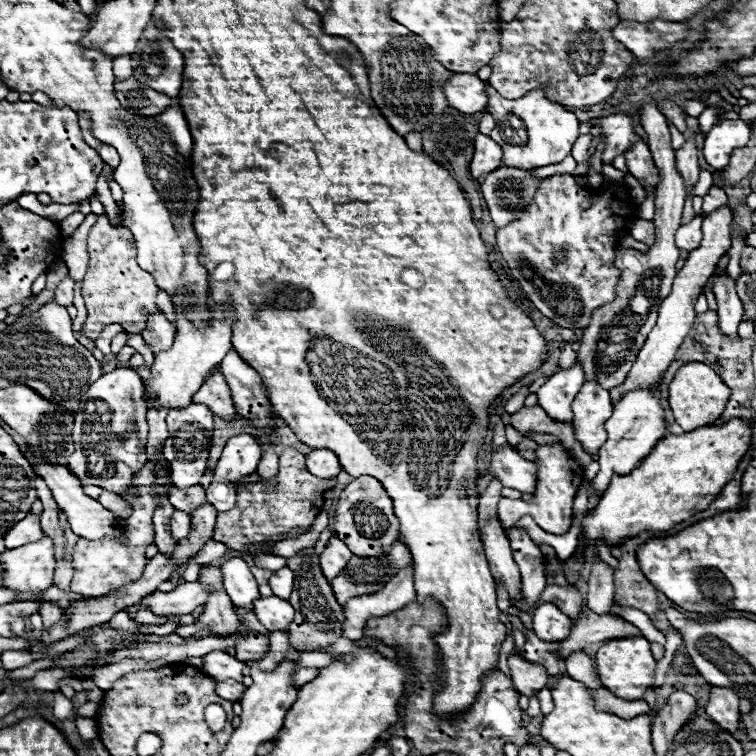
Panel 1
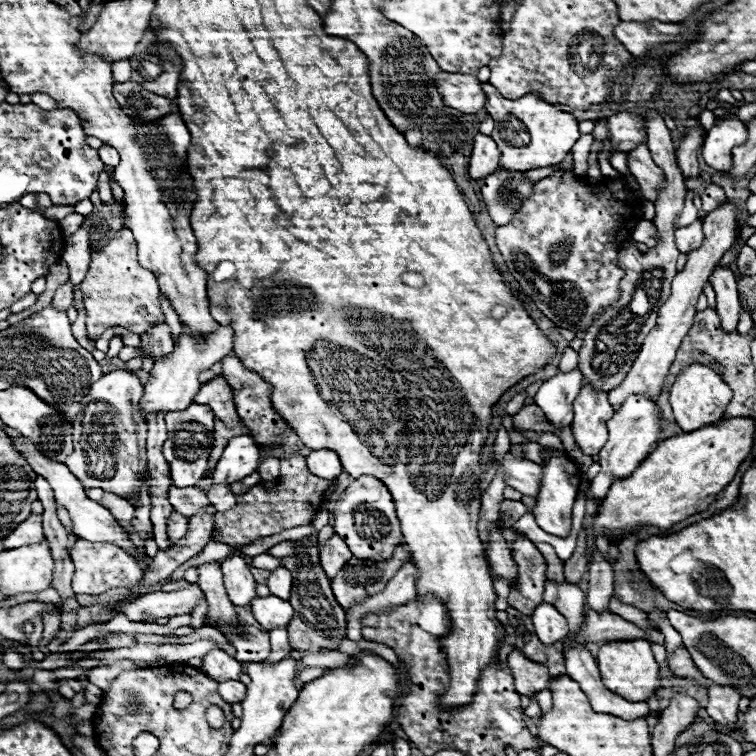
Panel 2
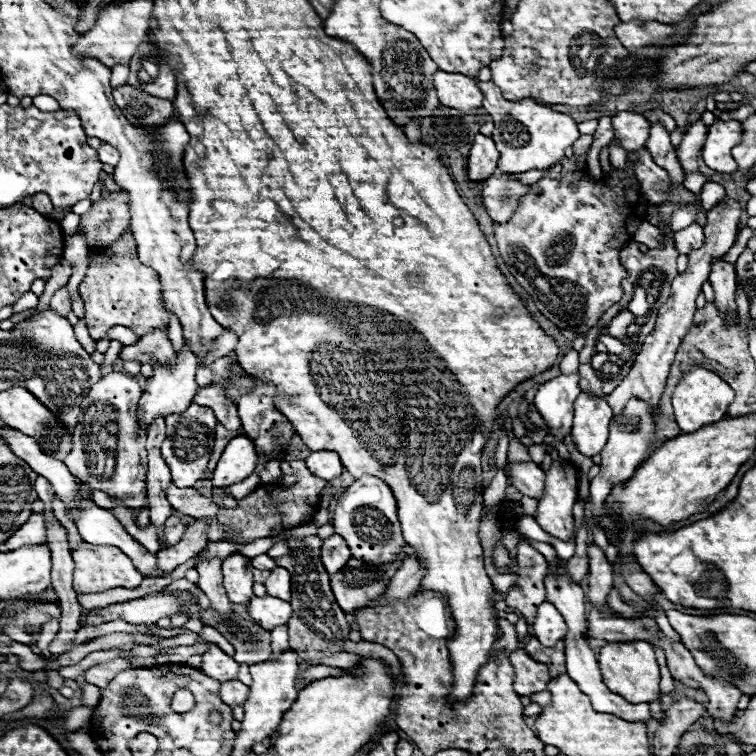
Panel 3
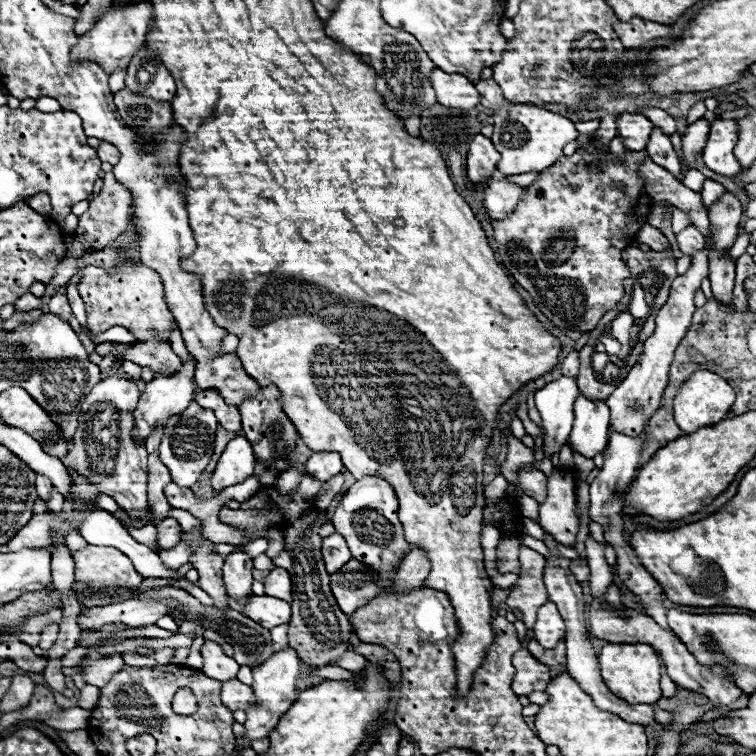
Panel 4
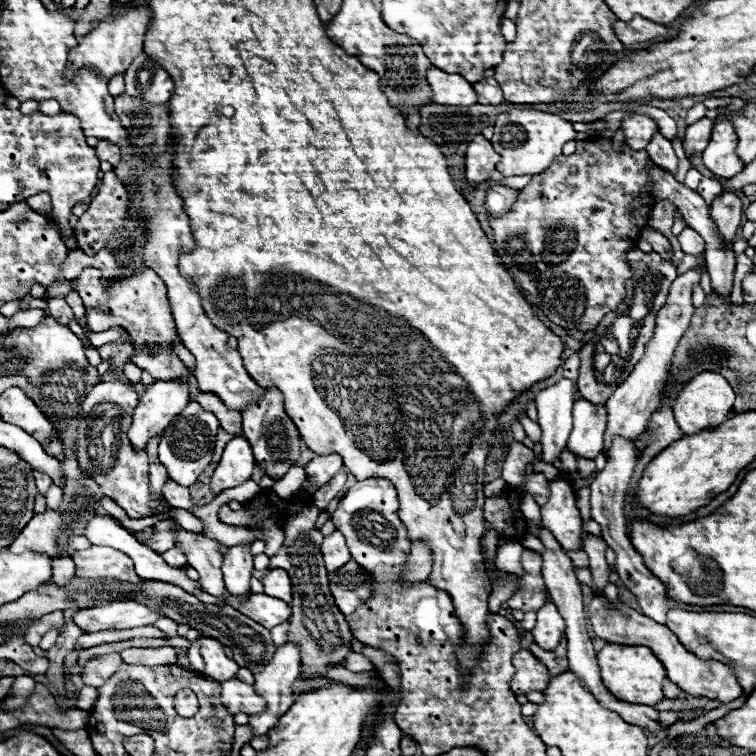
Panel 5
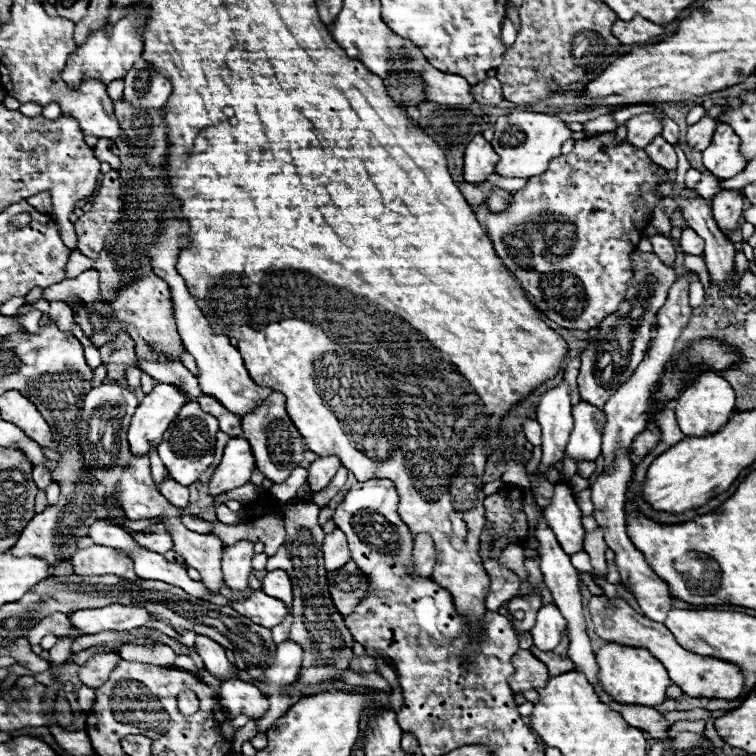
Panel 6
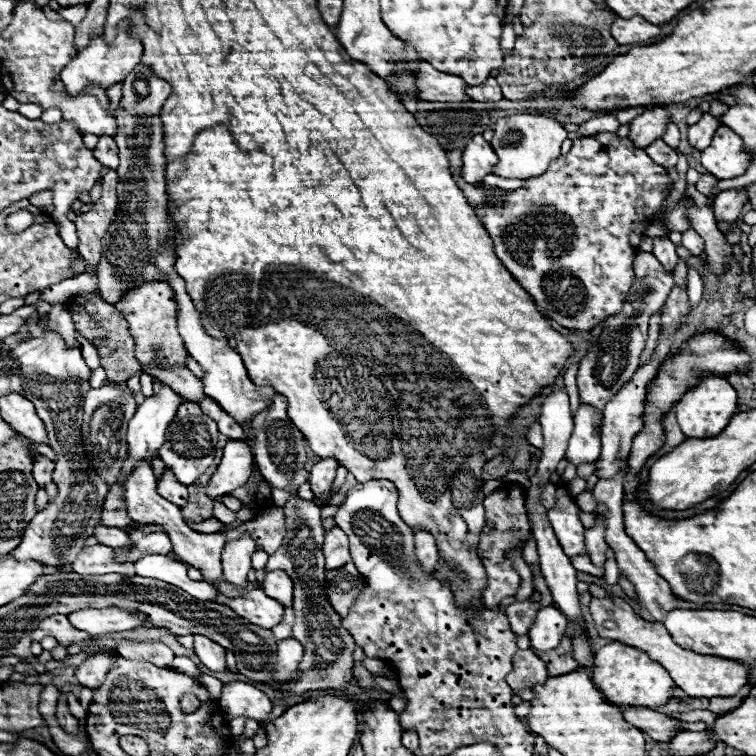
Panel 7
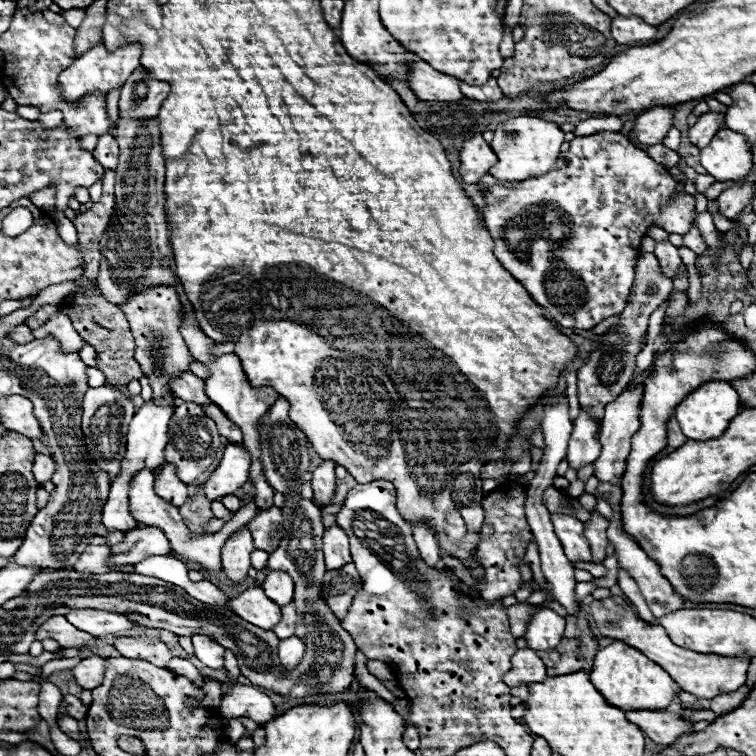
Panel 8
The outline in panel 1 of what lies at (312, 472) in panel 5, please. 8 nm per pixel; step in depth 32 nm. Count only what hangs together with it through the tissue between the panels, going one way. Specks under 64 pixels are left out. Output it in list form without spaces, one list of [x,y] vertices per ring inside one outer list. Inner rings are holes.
[[[312,450],[306,456],[306,466],[310,470],[310,474],[318,476],[318,478],[336,478],[342,470],[338,458],[334,452],[330,450]]]

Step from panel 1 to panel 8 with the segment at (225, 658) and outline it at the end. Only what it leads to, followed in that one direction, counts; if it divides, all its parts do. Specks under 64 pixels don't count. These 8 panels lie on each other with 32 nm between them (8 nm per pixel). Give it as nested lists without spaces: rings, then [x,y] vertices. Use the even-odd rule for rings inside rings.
[[[194,634],[194,650],[196,656],[212,670],[222,670],[224,668],[224,646],[220,646],[216,640],[208,638],[206,634]]]

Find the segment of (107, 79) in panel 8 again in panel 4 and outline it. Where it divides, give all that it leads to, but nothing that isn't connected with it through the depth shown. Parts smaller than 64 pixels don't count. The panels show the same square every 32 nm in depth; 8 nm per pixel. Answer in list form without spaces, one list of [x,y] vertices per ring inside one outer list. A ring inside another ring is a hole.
[[[138,2],[138,4],[126,4],[122,8],[112,8],[96,22],[96,26],[88,34],[80,36],[78,44],[70,50],[72,60],[96,62],[98,66],[104,66],[104,70],[108,70],[110,74],[120,68],[128,68],[130,60],[136,56],[136,52],[146,40],[150,18],[152,18],[150,2]]]

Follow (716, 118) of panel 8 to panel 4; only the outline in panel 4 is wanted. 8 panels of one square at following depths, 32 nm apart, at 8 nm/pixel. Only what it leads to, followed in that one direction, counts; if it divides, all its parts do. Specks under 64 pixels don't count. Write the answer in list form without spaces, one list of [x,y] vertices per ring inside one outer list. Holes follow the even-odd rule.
[[[700,118],[694,124],[690,124],[686,128],[686,134],[682,136],[682,152],[684,152],[684,160],[688,164],[688,168],[694,168],[694,156],[698,152],[704,150],[706,142],[708,142],[708,134],[710,134],[710,122]]]

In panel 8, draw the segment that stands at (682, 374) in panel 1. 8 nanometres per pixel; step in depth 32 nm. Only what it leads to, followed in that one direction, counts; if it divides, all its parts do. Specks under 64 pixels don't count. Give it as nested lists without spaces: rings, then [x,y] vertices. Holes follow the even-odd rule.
[[[706,382],[698,390],[688,394],[688,398],[682,400],[682,404],[676,408],[674,416],[680,422],[682,432],[690,440],[712,440],[712,438],[722,436],[726,426],[730,426],[732,418],[740,412],[742,412],[740,410],[740,396],[736,394],[736,390],[730,384],[726,384],[726,382]]]

